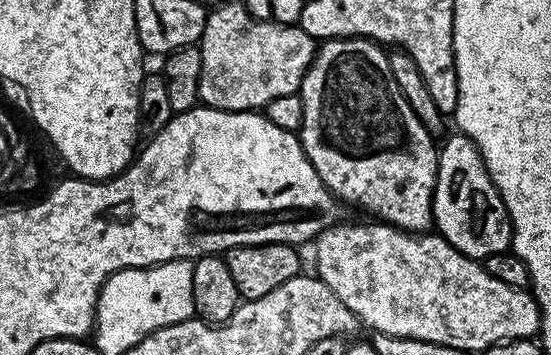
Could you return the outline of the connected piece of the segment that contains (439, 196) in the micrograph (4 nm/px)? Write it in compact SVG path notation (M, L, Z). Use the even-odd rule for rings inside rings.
M456 136L447 138L445 146L443 144L440 146L437 155L437 182L433 192L433 225L436 232L450 245L455 246L463 256L484 259L492 253L499 253L510 248L513 227L509 224L509 214L505 211L505 204L501 201L499 191L493 186L493 181L485 170L481 150L470 137Z

